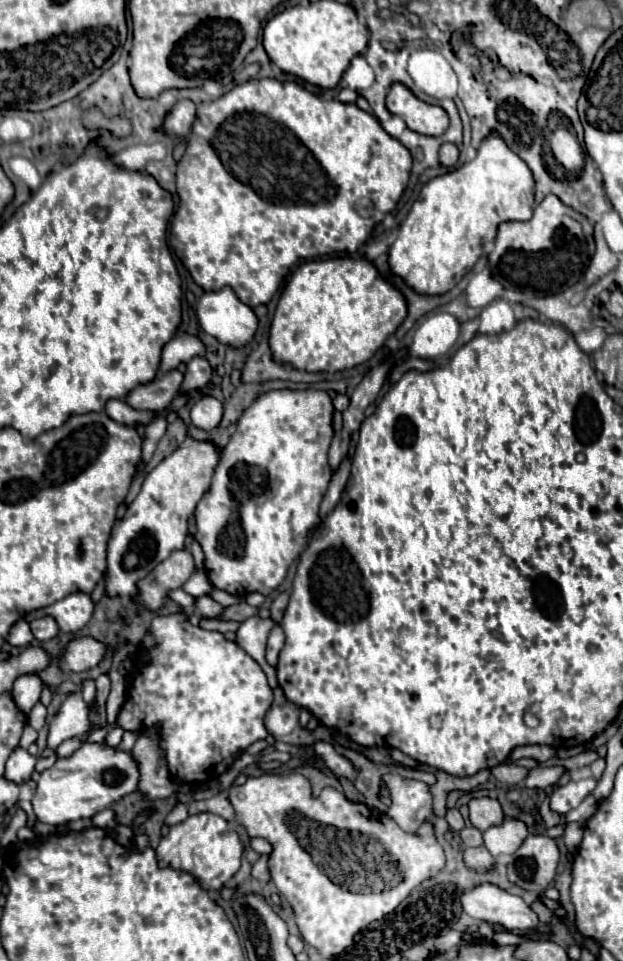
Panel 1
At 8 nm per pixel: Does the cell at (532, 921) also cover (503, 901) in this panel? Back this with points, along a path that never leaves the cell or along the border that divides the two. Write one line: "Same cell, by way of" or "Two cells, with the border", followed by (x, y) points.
Same cell, by way of (521, 908)

